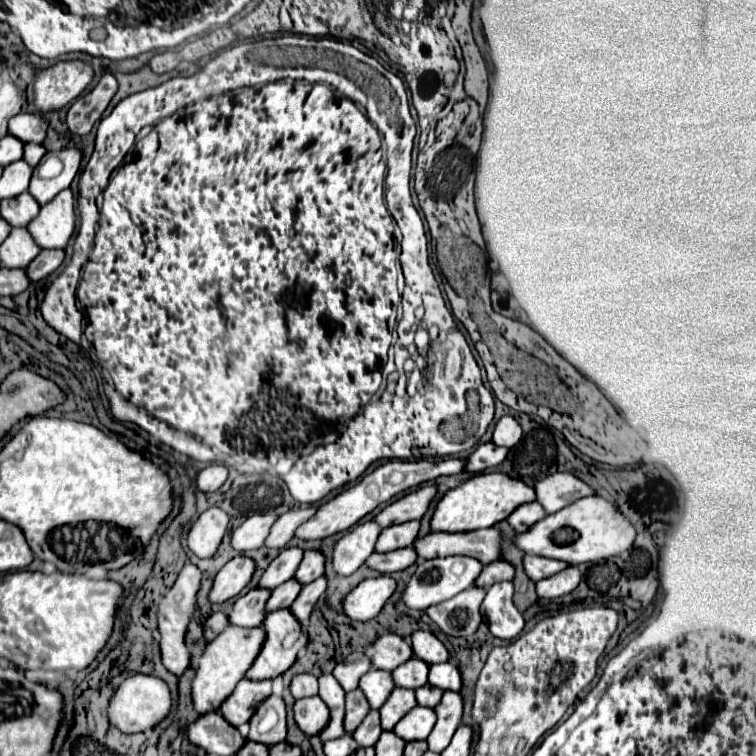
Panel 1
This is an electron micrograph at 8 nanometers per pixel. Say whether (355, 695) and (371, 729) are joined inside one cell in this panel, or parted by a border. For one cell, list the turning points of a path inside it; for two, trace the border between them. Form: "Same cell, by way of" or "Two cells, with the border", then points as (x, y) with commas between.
Two cells, with the border (351, 734), (354, 733), (359, 727), (361, 727), (363, 721), (366, 719), (366, 716), (371, 712), (371, 709)

